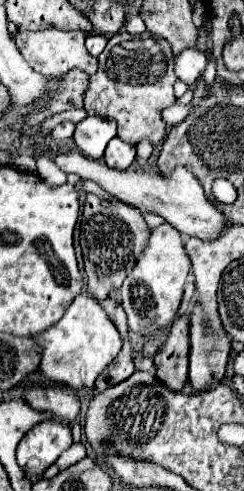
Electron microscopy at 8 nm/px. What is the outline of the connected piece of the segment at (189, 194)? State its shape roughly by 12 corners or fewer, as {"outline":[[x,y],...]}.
{"outline":[[80,153],[60,171],[96,181],[182,235],[216,239],[228,225],[186,167],[170,177],[112,171]]}

